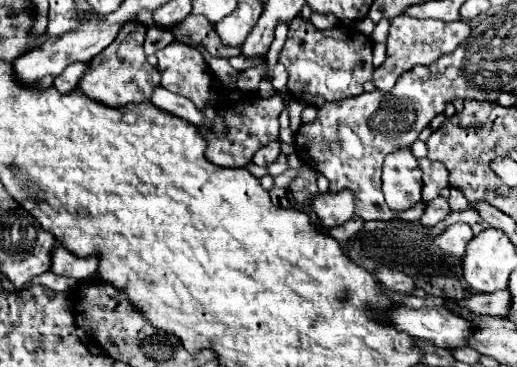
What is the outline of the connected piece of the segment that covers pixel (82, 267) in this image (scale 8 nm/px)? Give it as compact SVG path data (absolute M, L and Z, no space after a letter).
M56 245L50 253L52 257L52 267L50 271L56 275L64 275L64 277L72 277L72 279L86 279L92 277L96 273L96 257L76 257L72 253L68 253L62 245Z

